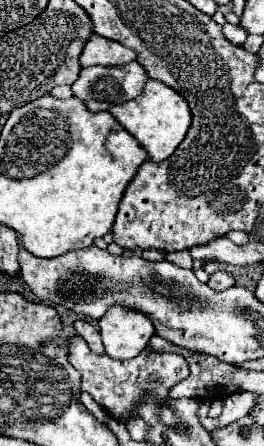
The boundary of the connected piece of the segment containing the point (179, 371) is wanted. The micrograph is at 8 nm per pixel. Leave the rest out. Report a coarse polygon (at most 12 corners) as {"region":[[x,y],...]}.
{"region":[[81,336],[69,362],[81,390],[111,418],[139,416],[145,396],[167,400],[187,378],[183,356],[95,354]]}

